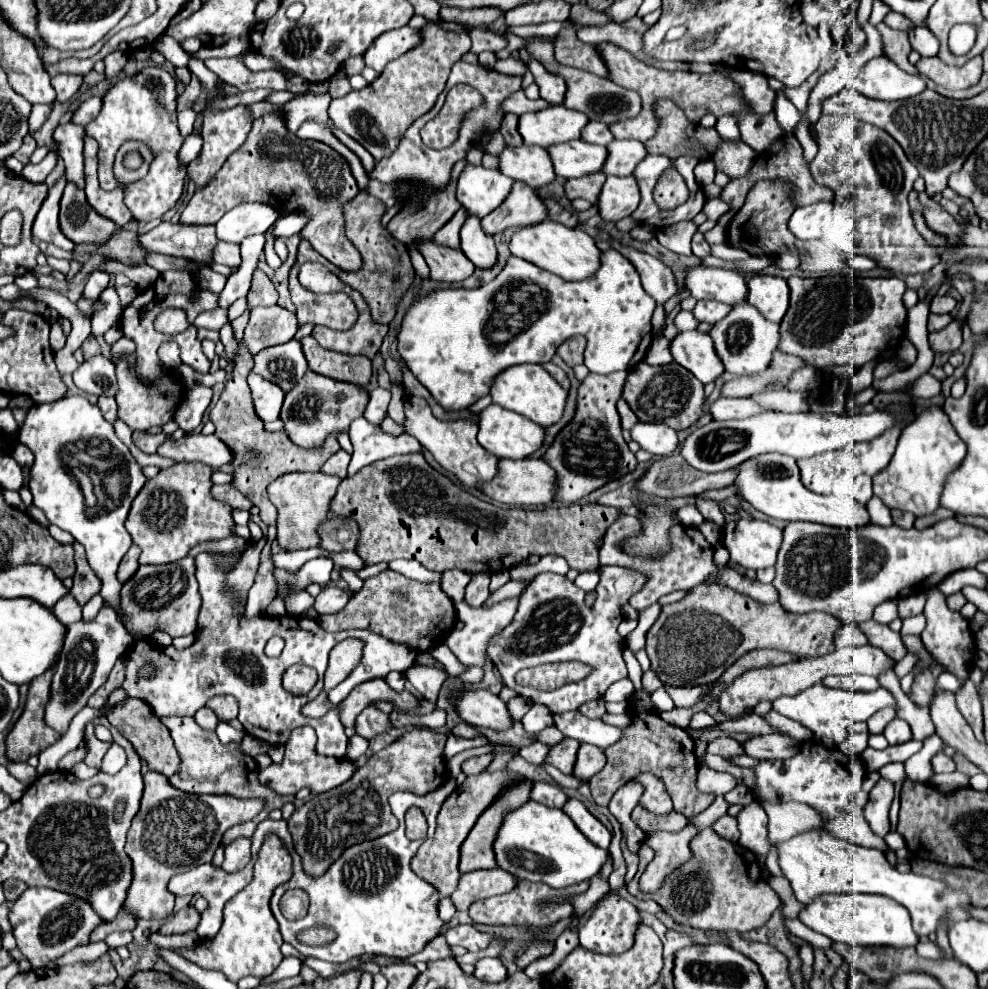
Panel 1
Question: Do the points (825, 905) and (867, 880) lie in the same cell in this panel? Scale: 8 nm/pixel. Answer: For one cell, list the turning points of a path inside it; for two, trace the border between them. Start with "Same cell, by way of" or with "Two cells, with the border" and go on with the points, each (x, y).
Two cells, with the border (805, 905), (812, 903), (813, 899), (821, 895), (864, 893), (887, 896), (898, 902), (898, 904), (902, 904), (908, 910), (914, 932), (919, 937)

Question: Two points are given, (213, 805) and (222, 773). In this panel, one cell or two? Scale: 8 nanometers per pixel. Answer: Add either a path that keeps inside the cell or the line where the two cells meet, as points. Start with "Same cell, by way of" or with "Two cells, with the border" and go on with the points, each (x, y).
Two cells, with the border (177, 788), (182, 792), (187, 792), (190, 794), (227, 794), (241, 799), (256, 799)

